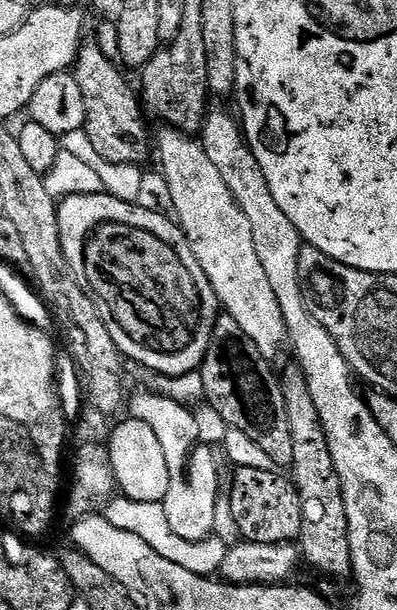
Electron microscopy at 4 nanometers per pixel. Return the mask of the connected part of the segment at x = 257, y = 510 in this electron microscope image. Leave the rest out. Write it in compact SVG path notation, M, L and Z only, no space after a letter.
M238 467L232 472L233 484L229 487L228 514L233 515L240 538L247 543L275 545L293 543L300 536L303 513L299 505L299 493L292 478L280 470L247 469Z

